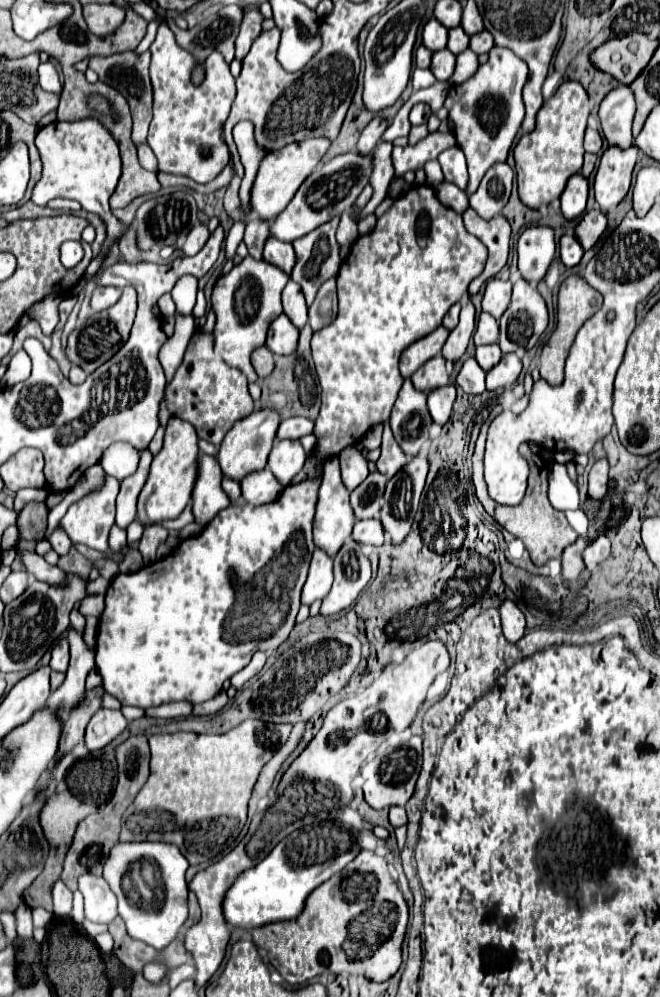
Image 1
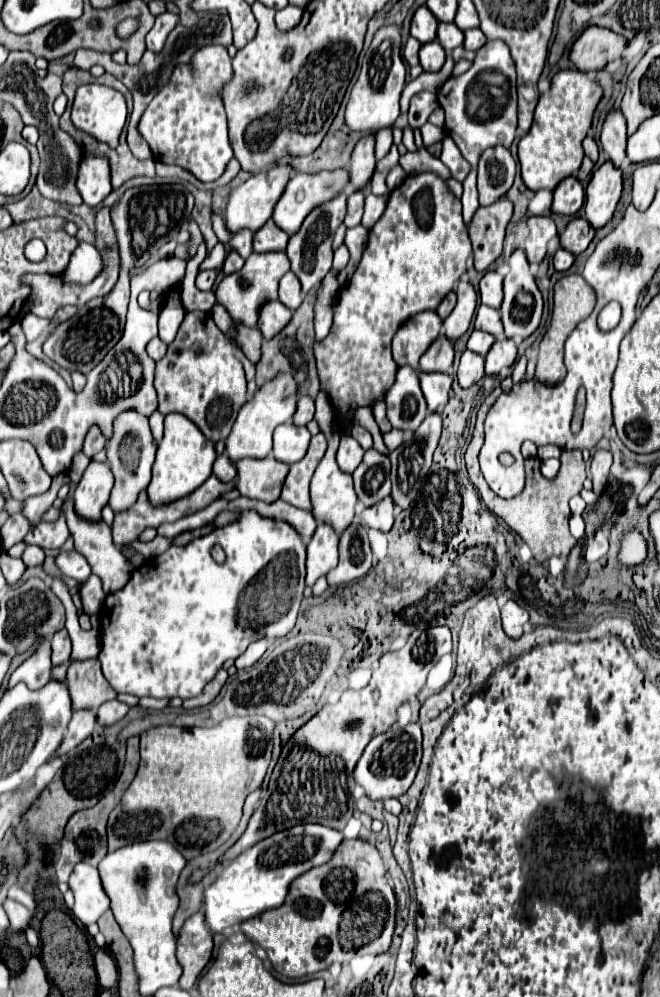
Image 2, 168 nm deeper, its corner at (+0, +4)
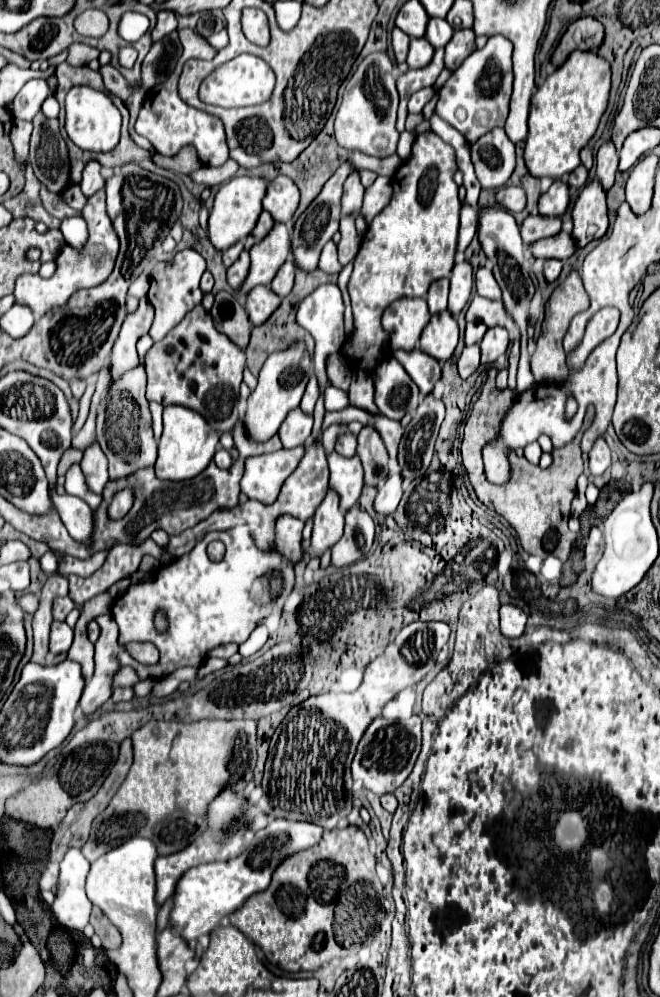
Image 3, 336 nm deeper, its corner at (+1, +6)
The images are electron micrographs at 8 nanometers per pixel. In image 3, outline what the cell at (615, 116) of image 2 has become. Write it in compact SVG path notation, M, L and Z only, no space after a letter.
M604 143L596 153L596 177L604 191L608 191L614 185L614 175L618 171L618 155L614 149L614 143Z

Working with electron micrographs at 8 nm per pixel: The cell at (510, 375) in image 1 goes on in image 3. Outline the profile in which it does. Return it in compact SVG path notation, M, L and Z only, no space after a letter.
M492 327L484 333L484 339L480 341L480 349L482 349L482 365L486 363L494 363L500 355L506 353L508 349L508 331L504 327Z

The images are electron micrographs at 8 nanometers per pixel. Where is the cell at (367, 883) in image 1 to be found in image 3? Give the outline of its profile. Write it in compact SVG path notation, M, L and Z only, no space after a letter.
M348 825L346 829L324 831L320 843L306 851L286 857L274 869L268 889L246 899L246 903L230 915L230 923L236 929L240 929L250 941L254 941L254 945L258 945L264 951L270 963L282 967L284 971L316 971L322 963L340 957L344 949L348 949L352 943L362 943L378 927L376 913L382 907L374 889L374 877L376 859L360 827Z

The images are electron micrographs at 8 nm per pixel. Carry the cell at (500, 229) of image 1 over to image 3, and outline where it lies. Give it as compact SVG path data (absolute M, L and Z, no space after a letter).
M506 185L496 193L496 201L500 207L510 209L512 213L516 209L524 209L526 207L526 193L522 187L514 187L514 185Z

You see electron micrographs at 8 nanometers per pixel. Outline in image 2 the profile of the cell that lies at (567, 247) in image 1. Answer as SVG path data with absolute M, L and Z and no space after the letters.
M559 247L559 251L557 251L555 257L553 257L553 265L555 265L557 271L567 271L567 269L573 265L573 261L575 261L573 253L569 253L569 251L563 249L563 247Z

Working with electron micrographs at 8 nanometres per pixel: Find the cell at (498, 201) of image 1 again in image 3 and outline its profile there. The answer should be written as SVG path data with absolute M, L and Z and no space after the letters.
M494 127L482 139L472 143L472 163L476 177L484 189L498 189L510 179L514 171L514 143L506 137L504 129Z

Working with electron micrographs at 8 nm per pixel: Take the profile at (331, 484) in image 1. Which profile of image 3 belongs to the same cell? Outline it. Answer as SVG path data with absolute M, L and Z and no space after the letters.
M336 451L328 457L330 465L330 487L340 495L342 511L348 511L358 501L364 487L364 471L360 457L342 457Z

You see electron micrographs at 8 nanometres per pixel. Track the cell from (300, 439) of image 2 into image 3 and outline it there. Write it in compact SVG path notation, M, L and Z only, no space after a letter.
M296 407L288 413L284 423L280 425L278 435L280 435L284 449L292 449L292 447L302 445L310 437L310 431L312 431L312 415Z

